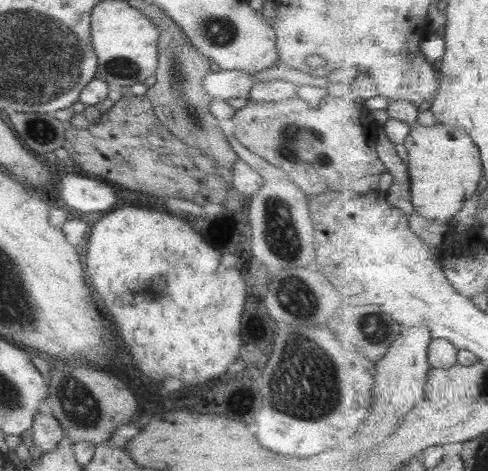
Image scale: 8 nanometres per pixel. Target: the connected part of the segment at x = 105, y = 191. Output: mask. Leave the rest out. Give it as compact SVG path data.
M65 173L55 183L55 193L59 193L61 201L67 207L73 207L81 213L91 211L113 211L117 188L111 183L103 183L101 179L89 177L84 173Z

